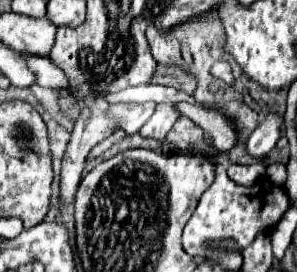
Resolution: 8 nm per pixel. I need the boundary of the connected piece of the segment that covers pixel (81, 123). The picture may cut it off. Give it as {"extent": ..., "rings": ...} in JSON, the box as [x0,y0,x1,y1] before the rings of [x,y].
{"extent":[60,102,154,202],"rings":[[[128,102],[128,104],[110,104],[108,110],[92,110],[88,106],[84,106],[80,110],[80,116],[76,120],[74,132],[72,132],[72,140],[68,144],[68,150],[64,154],[62,160],[62,176],[60,176],[60,202],[68,202],[74,200],[78,184],[82,180],[82,172],[86,168],[86,160],[90,150],[100,144],[104,138],[108,138],[112,132],[116,130],[124,130],[126,134],[136,134],[140,132],[140,128],[150,120],[150,116],[154,114],[154,102],[144,102],[144,104],[136,104],[136,102]]]}

